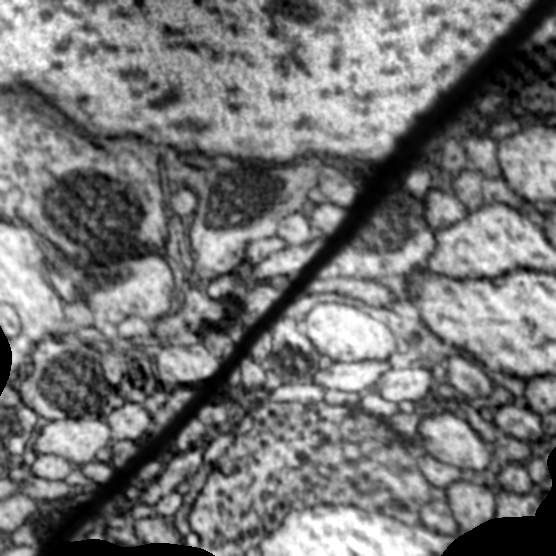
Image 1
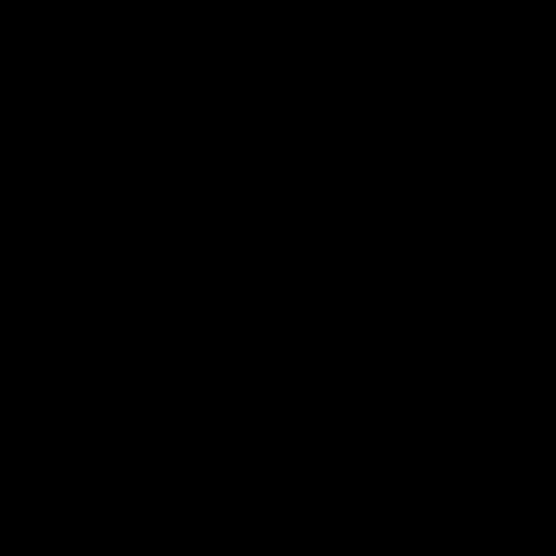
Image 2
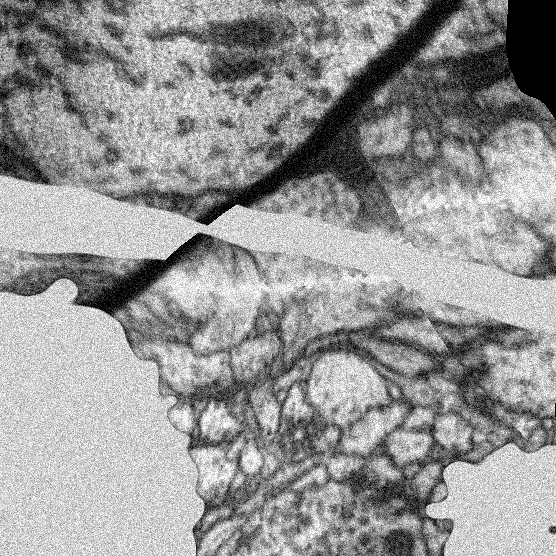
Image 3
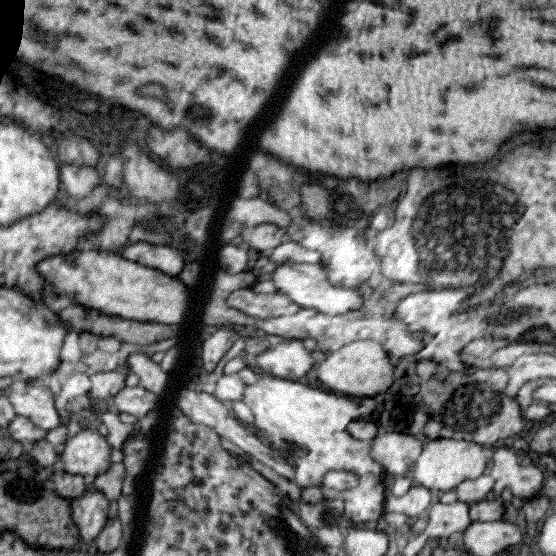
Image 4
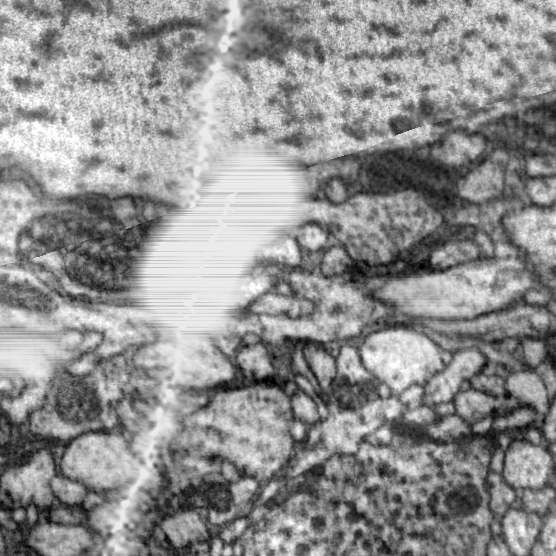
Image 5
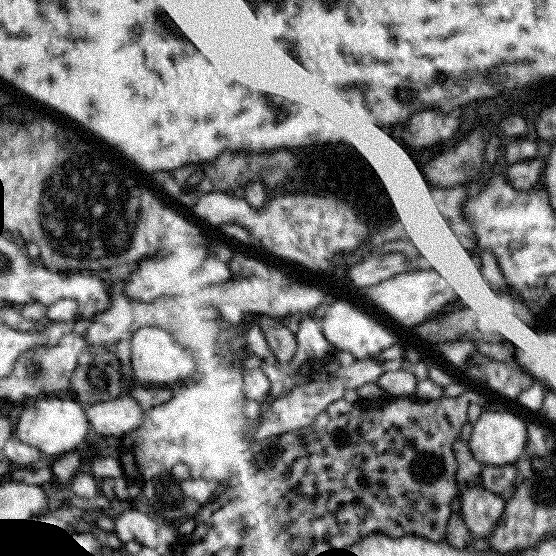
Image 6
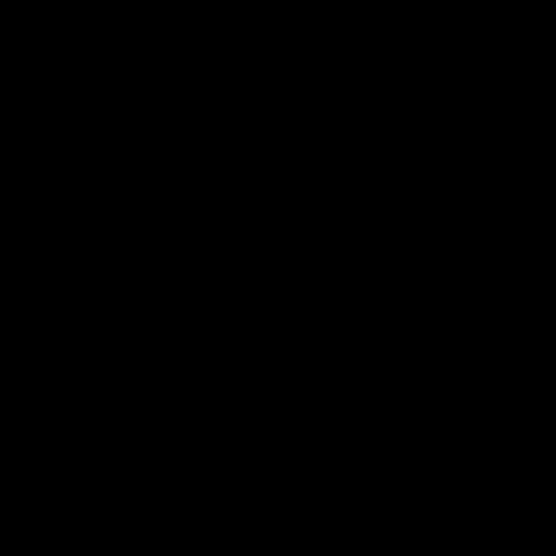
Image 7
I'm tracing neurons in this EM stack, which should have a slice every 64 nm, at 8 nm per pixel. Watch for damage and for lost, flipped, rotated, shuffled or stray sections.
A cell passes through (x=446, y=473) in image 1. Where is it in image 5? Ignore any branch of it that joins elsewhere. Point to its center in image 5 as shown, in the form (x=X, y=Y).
(x=503, y=496)

